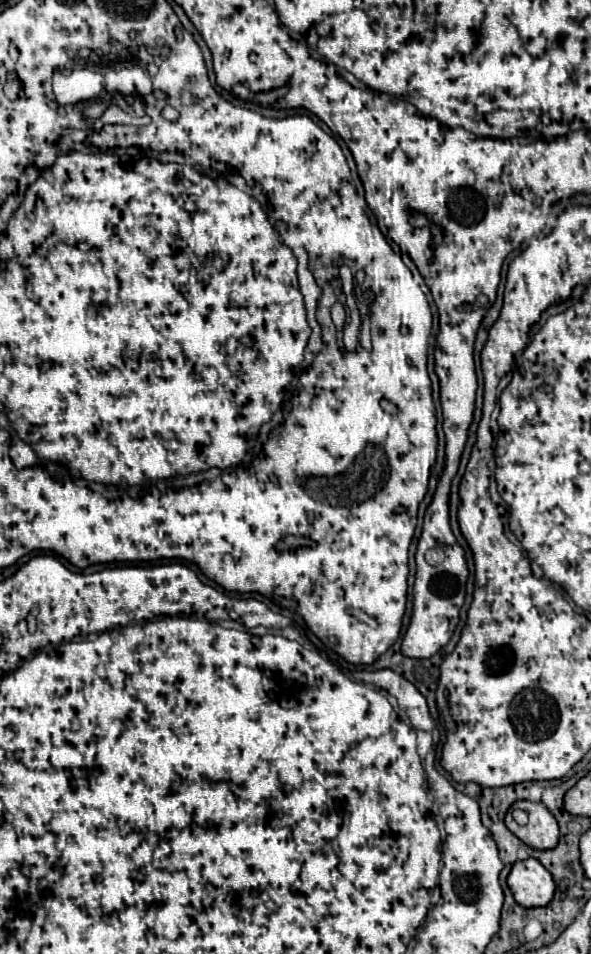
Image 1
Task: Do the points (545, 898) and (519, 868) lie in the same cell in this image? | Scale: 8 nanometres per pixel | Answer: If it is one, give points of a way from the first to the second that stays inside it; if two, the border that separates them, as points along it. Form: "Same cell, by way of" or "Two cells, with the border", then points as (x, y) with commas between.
Same cell, by way of (538, 901), (531, 886)

